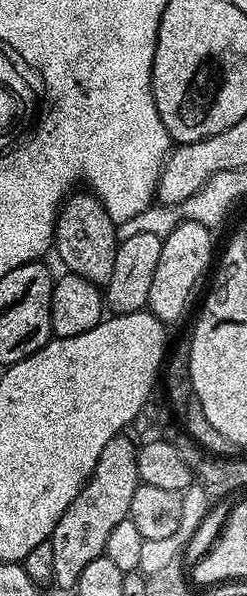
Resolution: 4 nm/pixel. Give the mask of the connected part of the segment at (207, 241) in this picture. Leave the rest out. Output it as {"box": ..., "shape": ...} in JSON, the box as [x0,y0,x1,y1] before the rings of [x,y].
{"box":[146,221,214,324],"shape":[[[183,221],[170,235],[162,239],[160,264],[152,279],[152,289],[148,292],[146,305],[151,314],[155,314],[164,324],[178,322],[186,314],[186,305],[202,278],[202,273],[210,266],[210,257],[214,254],[214,238],[211,227],[195,222]]]}

